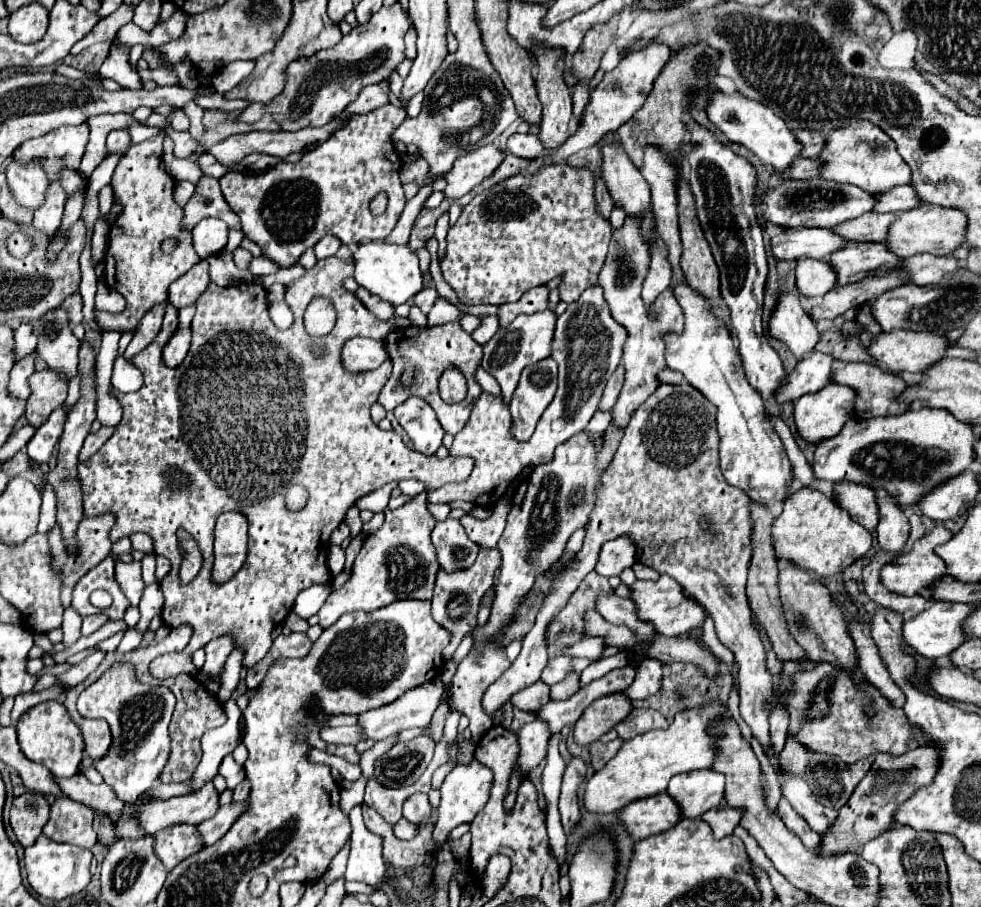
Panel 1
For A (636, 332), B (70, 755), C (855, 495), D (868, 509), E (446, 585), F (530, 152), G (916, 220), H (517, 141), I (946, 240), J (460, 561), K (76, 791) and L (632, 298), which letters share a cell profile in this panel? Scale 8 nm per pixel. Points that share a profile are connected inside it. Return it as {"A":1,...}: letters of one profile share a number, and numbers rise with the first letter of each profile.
{"A":1,"B":2,"C":3,"D":3,"E":4,"F":5,"G":6,"H":5,"I":6,"J":7,"K":8,"L":1}

